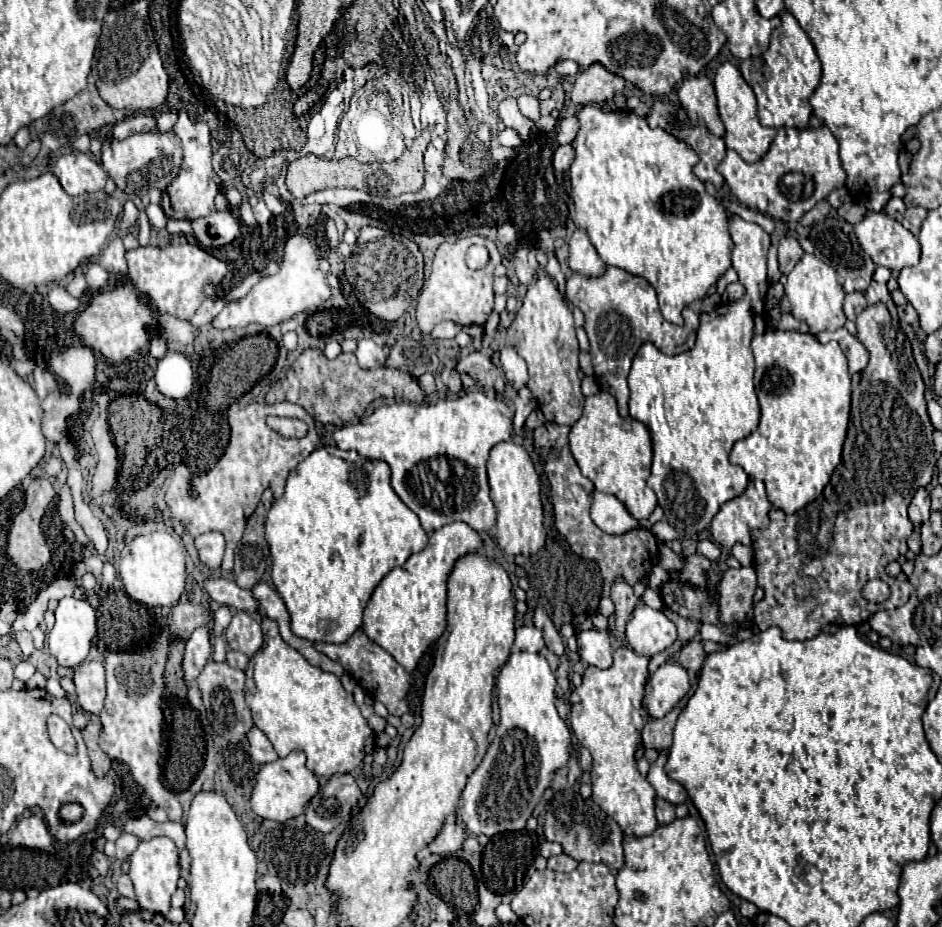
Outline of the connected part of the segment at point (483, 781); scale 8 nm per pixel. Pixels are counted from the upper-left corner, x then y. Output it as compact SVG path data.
M511 650L509 660L497 674L501 720L499 738L493 738L483 762L469 776L463 790L463 822L475 836L519 832L531 818L533 808L551 786L553 774L571 758L571 730L555 708L555 676L541 654Z

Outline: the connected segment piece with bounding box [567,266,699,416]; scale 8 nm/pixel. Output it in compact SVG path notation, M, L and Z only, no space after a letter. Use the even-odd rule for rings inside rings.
M607 266L605 272L597 278L589 278L589 276L581 276L579 272L573 272L571 278L567 278L567 298L573 306L579 306L585 314L585 332L591 344L589 354L591 354L597 386L617 398L621 416L629 414L627 412L627 402L629 402L627 374L639 346L648 340L663 354L675 356L689 350L695 342L699 314L687 307L682 313L683 326L667 322L661 316L661 310L657 306L657 296L653 286L645 278L633 276L621 268Z

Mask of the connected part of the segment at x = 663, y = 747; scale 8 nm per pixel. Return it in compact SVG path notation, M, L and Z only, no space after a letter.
M693 680L689 694L677 704L677 708L671 710L671 714L667 714L667 716L661 718L661 720L647 720L647 724L645 724L645 728L643 728L643 734L641 734L645 748L655 748L655 750L659 750L659 752L667 752L667 750L671 748L671 736L673 736L675 720L677 720L677 716L681 714L681 710L685 708L689 696L695 692L695 686L697 686L697 682Z

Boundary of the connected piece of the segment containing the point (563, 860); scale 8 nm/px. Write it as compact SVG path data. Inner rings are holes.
M559 854L559 856L551 856L547 860L547 868L555 870L555 872L571 872L577 868L577 862L567 854Z

